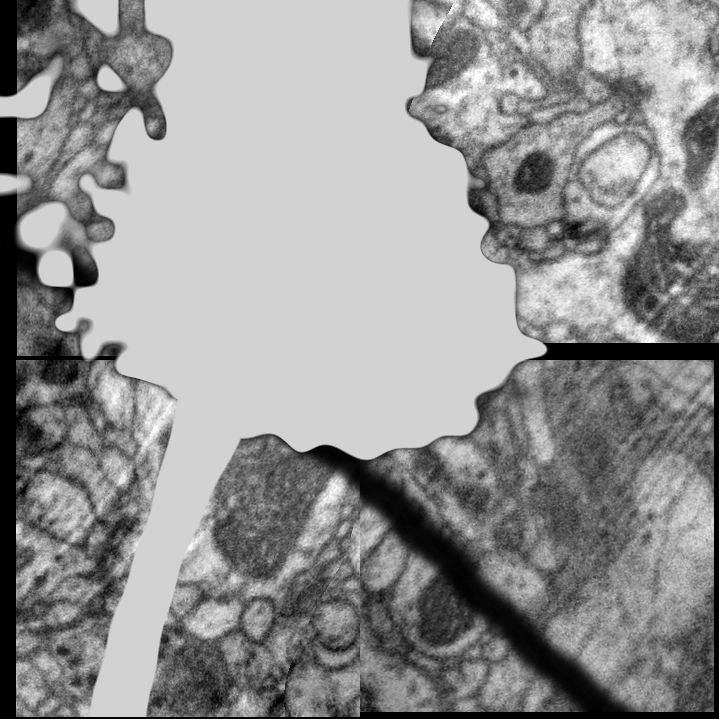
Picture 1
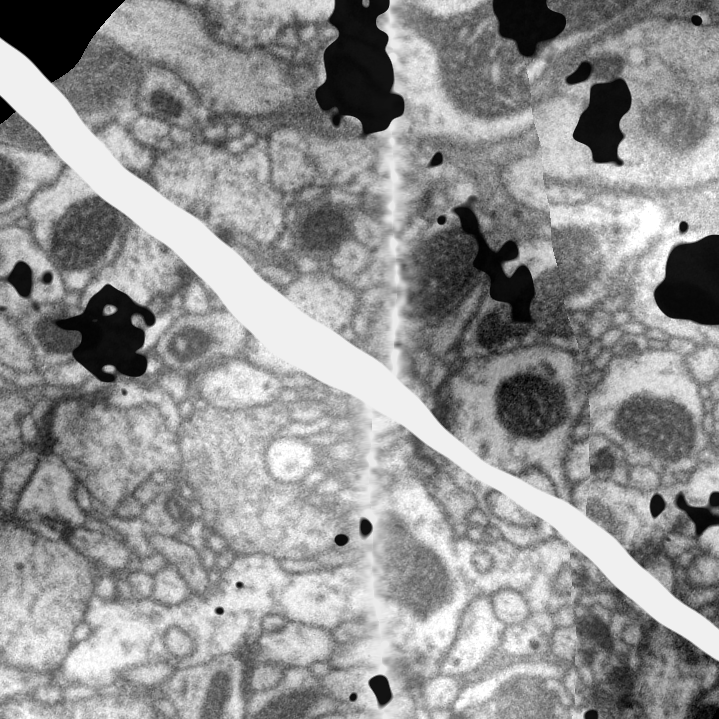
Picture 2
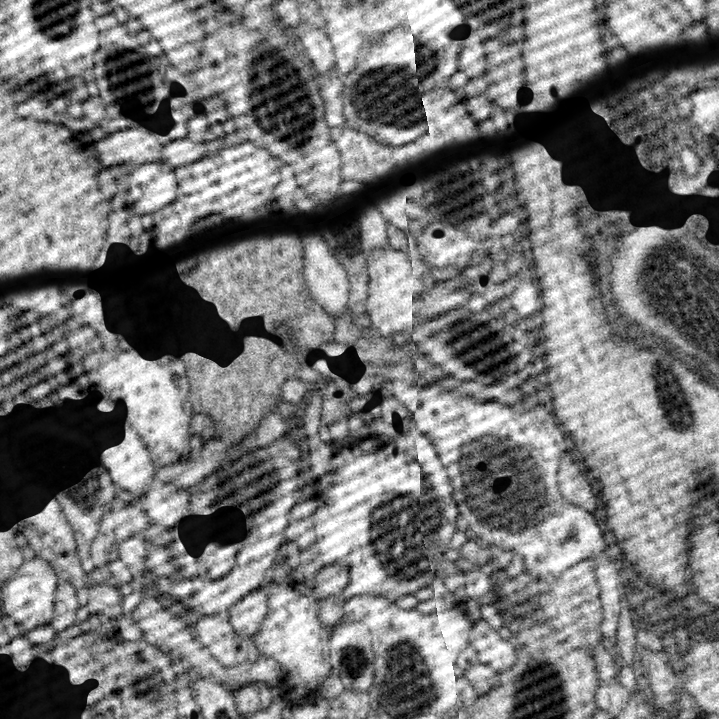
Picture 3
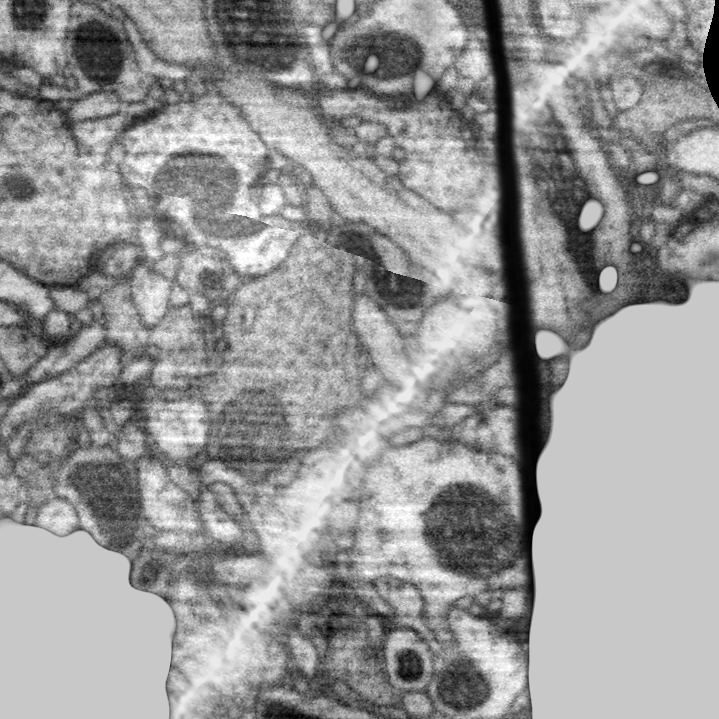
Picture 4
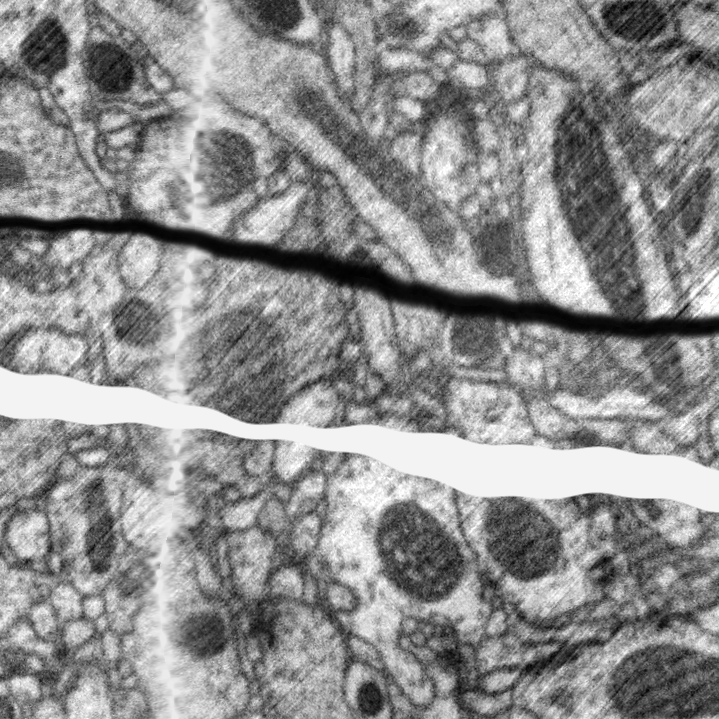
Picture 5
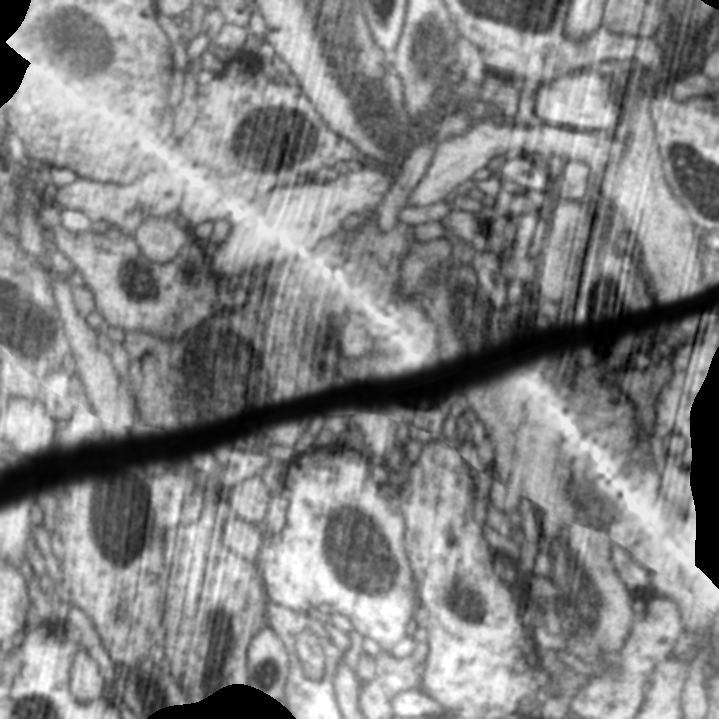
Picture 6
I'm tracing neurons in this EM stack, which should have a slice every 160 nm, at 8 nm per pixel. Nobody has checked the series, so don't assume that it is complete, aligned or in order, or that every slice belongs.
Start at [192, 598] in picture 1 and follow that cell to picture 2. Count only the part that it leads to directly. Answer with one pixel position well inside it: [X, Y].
[441, 691]

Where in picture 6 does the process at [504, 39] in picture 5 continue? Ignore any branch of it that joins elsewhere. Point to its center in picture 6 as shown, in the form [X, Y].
[573, 184]

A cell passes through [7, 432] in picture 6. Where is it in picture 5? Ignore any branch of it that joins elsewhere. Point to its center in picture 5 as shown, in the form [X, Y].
[29, 533]

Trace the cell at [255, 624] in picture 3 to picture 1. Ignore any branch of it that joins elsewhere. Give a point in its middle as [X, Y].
[256, 620]

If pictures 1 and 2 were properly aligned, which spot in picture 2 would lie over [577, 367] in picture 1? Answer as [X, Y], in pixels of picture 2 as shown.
[497, 174]

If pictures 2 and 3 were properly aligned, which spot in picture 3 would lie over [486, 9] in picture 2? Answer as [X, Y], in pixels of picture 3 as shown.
[707, 249]

